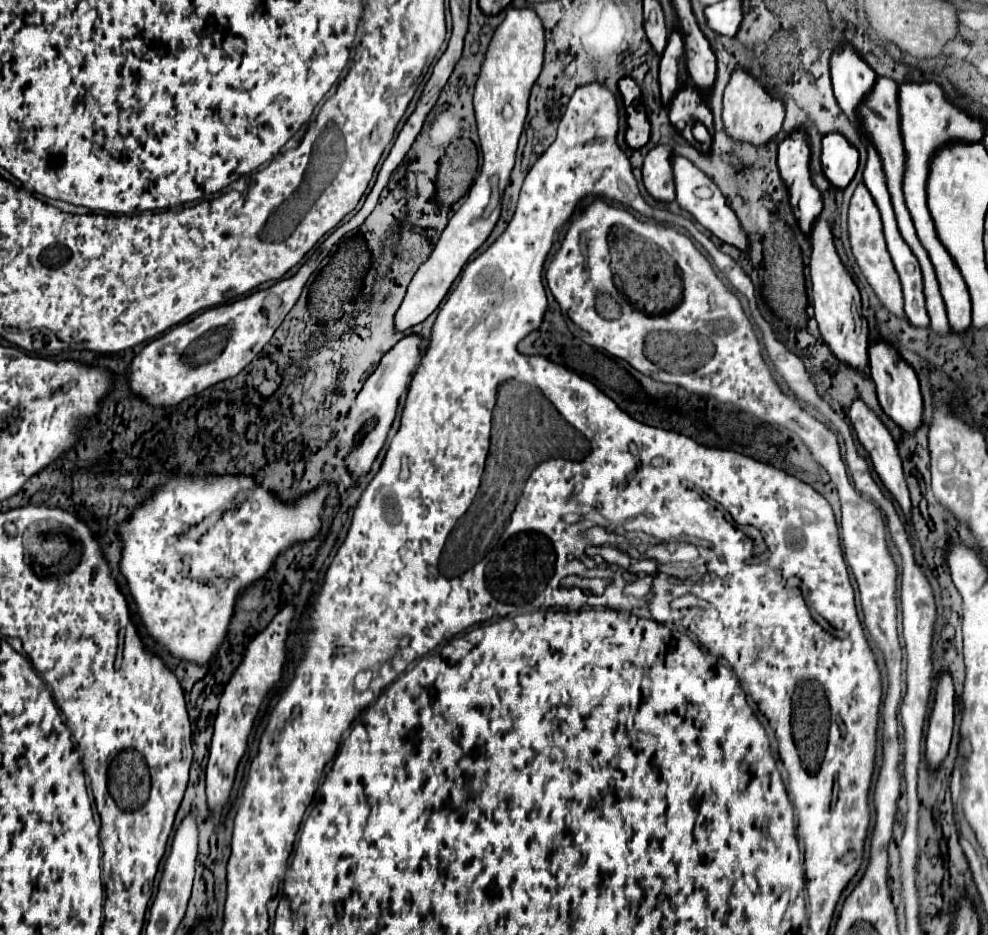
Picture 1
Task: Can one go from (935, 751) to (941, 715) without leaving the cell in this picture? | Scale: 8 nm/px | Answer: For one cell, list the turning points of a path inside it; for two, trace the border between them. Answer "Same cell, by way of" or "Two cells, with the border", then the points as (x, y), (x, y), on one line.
Same cell, by way of (937, 733)

